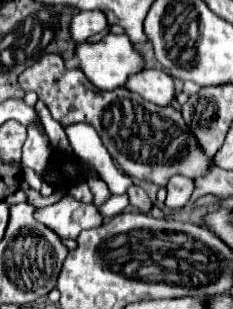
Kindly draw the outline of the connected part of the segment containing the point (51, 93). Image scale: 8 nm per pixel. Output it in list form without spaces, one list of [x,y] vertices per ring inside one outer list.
[[[48,53],[28,67],[20,75],[20,85],[24,91],[36,91],[38,99],[48,105],[52,117],[62,127],[80,121],[96,127],[112,159],[134,179],[144,179],[158,187],[166,187],[168,179],[174,175],[198,179],[208,175],[216,165],[214,159],[200,149],[180,111],[174,107],[152,105],[140,95],[132,91],[128,93],[124,87],[114,91],[96,89],[80,69],[68,69],[64,59],[56,53]]]

